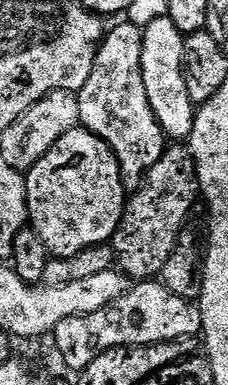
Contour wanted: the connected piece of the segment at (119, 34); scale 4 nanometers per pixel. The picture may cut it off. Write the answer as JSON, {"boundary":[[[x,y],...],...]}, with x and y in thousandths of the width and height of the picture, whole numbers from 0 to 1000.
{"boundary":[[[518,55],[500,73],[461,83],[430,117],[404,190],[368,226],[338,236],[351,273],[346,322],[382,340],[439,356],[491,387],[535,442],[535,478],[557,499],[583,501],[632,470],[649,439],[702,418],[728,395],[737,364],[667,294],[649,265],[649,231],[632,231],[623,187],[627,73],[566,55]]]}

